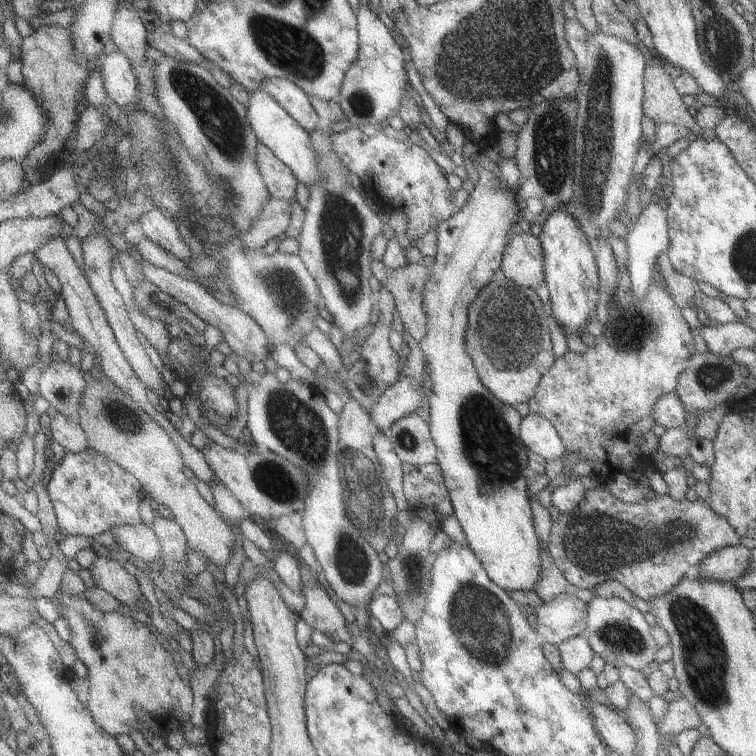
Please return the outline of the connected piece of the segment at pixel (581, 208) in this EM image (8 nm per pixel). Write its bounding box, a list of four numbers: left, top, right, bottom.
[564,31,647,242]

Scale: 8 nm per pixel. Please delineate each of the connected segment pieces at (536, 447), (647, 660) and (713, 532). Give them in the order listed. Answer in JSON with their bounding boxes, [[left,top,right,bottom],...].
[[520,413,567,461],[583,596,659,672],[548,489,740,601]]

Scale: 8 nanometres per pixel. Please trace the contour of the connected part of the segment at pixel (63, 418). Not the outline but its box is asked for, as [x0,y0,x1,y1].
[48,412,91,453]

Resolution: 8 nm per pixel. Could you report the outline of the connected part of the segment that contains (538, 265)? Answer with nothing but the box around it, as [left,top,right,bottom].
[501,233,545,289]

